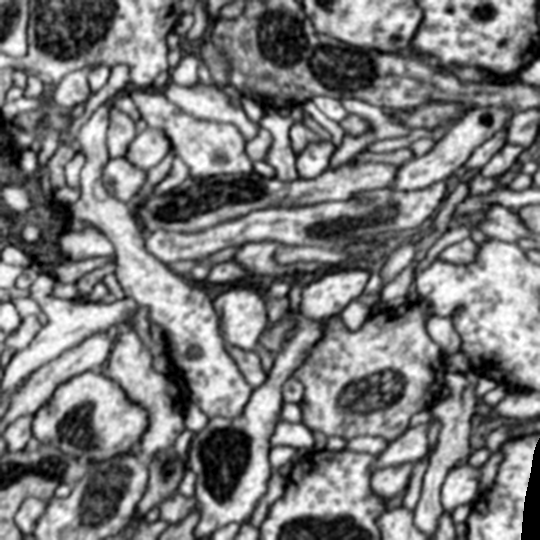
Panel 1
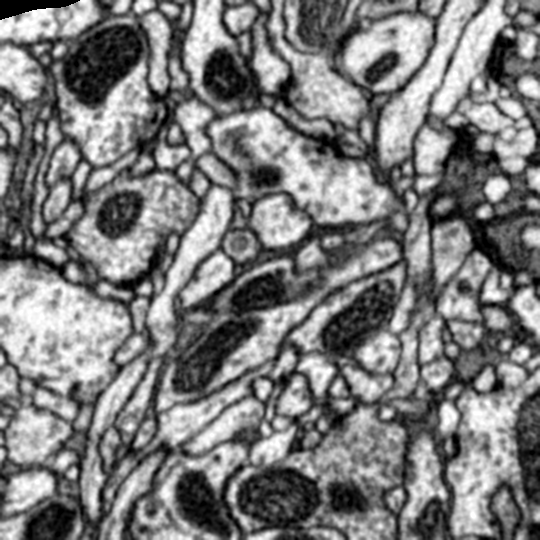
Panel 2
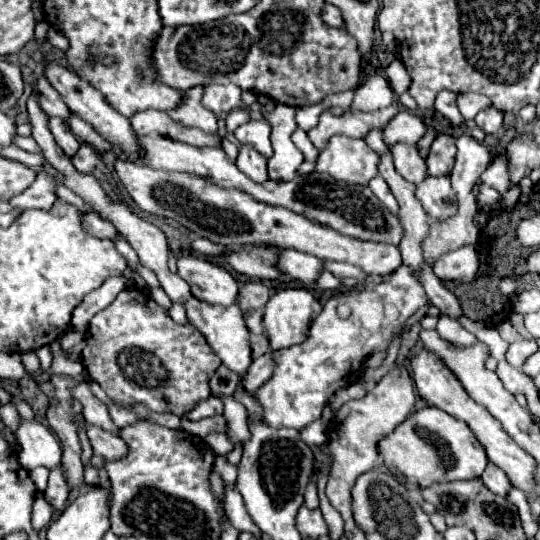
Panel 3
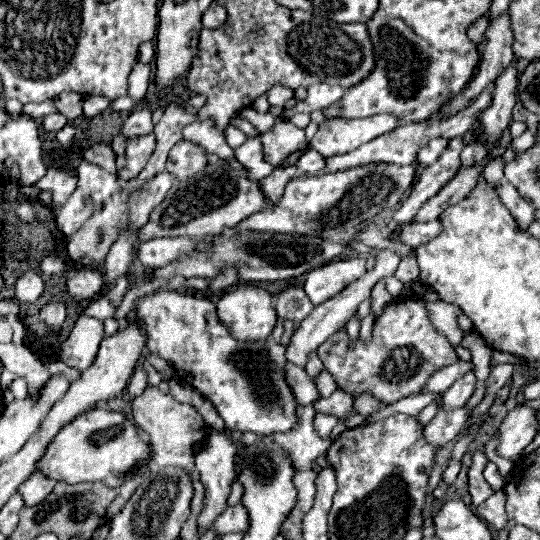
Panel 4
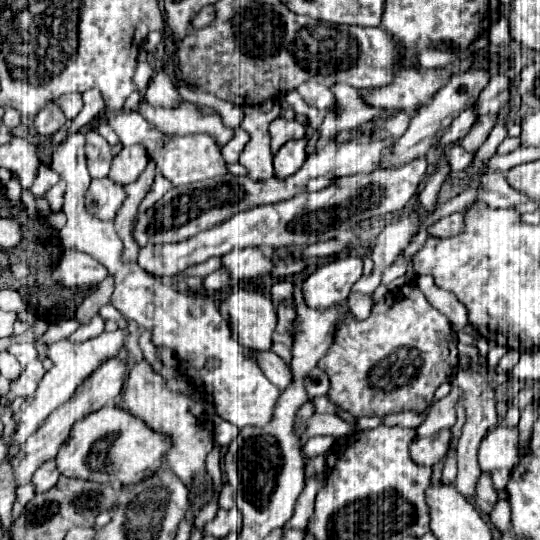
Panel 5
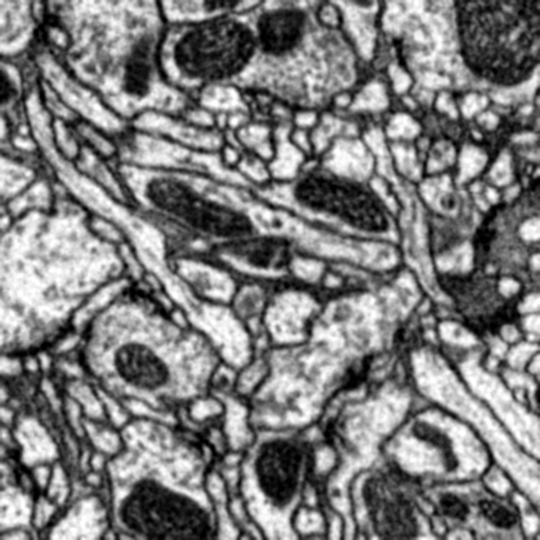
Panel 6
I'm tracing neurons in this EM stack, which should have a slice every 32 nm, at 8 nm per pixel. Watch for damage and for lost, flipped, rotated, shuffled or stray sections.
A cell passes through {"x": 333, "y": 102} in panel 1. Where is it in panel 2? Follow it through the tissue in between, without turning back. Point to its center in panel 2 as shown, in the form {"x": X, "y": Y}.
{"x": 264, "y": 450}

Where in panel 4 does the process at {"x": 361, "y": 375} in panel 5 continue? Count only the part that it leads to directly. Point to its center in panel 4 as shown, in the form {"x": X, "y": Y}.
{"x": 404, "y": 350}

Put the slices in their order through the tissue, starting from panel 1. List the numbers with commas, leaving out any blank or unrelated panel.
1, 5, 3, 6, 2, 4

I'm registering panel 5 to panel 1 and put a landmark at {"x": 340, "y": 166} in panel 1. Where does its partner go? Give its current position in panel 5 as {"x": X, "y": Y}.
{"x": 318, "y": 155}

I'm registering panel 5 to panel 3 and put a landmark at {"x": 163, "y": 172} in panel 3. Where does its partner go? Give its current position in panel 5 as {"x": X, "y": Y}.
{"x": 376, "y": 172}

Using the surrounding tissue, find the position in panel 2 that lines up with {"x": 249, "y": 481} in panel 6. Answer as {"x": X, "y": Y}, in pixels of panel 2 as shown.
{"x": 193, "y": 73}

